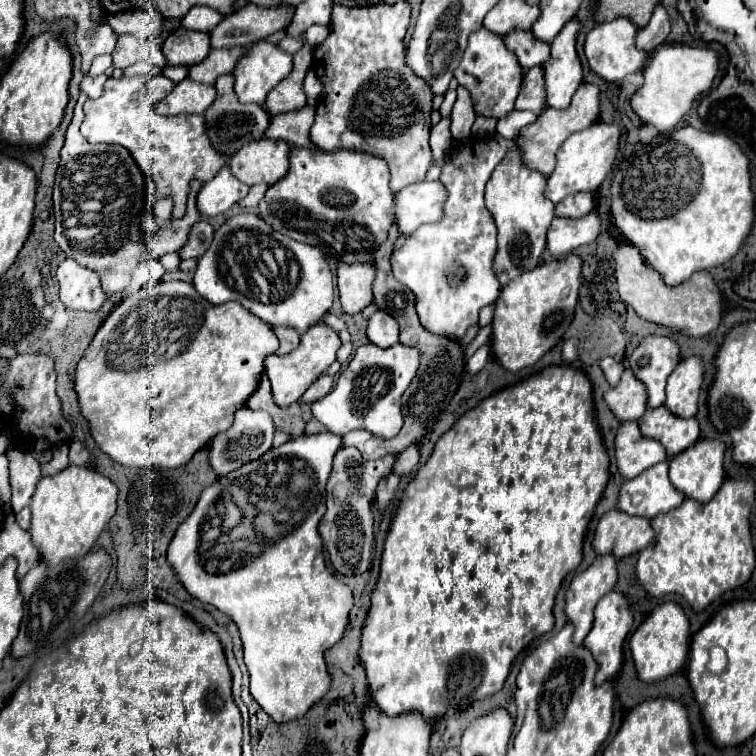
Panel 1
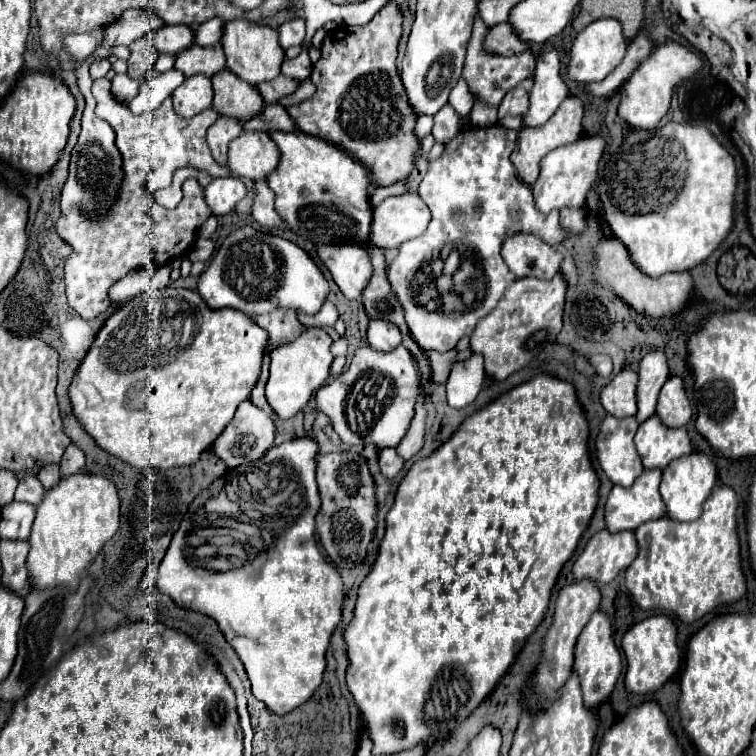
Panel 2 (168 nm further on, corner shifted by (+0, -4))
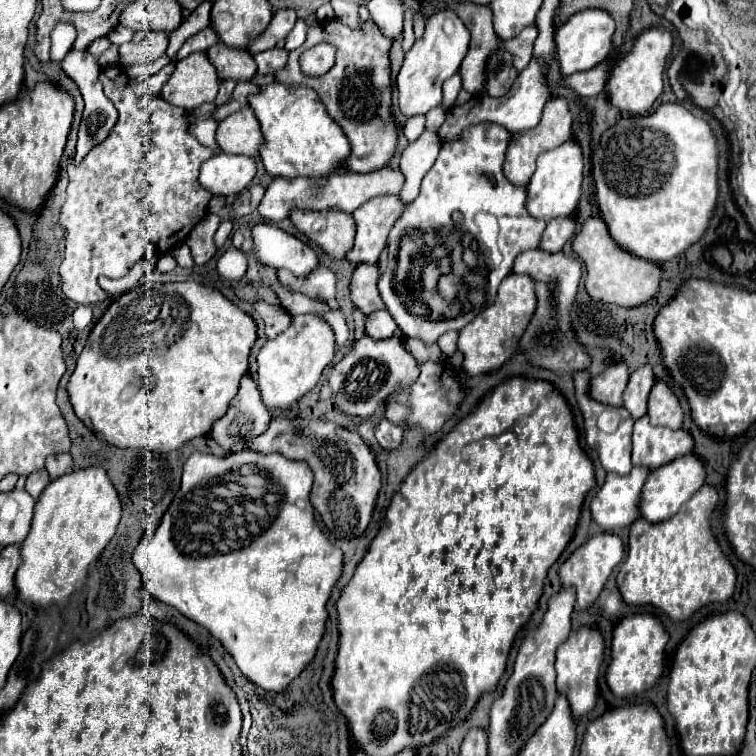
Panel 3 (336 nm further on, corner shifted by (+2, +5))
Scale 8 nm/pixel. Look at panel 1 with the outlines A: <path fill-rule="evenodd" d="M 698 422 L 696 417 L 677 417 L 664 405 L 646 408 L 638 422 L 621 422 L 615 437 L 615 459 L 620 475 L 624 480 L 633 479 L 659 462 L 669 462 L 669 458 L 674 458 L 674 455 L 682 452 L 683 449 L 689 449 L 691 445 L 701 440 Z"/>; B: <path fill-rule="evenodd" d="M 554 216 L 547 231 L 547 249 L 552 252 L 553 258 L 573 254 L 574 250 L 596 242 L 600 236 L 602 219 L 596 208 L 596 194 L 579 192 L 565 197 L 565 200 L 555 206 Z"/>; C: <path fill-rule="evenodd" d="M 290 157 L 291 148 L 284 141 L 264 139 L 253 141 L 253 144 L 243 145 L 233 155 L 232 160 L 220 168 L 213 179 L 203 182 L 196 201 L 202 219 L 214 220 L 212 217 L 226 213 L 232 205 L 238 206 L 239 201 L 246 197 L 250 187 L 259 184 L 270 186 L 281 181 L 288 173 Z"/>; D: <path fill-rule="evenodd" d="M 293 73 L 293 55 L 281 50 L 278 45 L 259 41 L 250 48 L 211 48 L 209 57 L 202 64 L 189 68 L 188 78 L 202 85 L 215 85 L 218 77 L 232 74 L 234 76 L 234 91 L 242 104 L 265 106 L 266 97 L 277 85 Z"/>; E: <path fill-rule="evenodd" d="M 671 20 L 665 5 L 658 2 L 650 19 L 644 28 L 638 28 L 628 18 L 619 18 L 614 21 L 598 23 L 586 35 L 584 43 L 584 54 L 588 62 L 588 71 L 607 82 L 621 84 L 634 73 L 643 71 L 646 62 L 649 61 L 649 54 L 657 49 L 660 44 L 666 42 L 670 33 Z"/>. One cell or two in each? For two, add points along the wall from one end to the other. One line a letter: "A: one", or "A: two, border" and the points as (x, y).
A: two, border (638, 422), (640, 432), (645, 436), (654, 438), (669, 457)
B: two, border (595, 208), (581, 216), (555, 216)
C: two, border (228, 163), (230, 171), (249, 187)
D: two, border (248, 49), (239, 62), (230, 73)
E: two, border (639, 28), (635, 36), (635, 43), (649, 53)

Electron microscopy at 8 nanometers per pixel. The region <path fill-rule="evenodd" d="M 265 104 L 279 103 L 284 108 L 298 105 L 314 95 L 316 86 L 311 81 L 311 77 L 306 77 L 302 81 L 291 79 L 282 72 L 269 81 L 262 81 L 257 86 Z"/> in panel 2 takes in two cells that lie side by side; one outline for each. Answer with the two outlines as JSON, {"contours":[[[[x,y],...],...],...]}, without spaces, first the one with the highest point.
{"contours":[[[[282,72],[269,81],[262,81],[257,89],[260,91],[265,104],[273,104],[286,95],[291,95],[299,88],[299,81],[291,79]]],[[[306,77],[306,79],[299,82],[299,88],[291,95],[286,95],[279,99],[277,103],[282,105],[284,108],[298,105],[302,103],[302,101],[306,101],[306,99],[310,99],[312,95],[314,95],[316,86],[311,81],[311,77]]]]}

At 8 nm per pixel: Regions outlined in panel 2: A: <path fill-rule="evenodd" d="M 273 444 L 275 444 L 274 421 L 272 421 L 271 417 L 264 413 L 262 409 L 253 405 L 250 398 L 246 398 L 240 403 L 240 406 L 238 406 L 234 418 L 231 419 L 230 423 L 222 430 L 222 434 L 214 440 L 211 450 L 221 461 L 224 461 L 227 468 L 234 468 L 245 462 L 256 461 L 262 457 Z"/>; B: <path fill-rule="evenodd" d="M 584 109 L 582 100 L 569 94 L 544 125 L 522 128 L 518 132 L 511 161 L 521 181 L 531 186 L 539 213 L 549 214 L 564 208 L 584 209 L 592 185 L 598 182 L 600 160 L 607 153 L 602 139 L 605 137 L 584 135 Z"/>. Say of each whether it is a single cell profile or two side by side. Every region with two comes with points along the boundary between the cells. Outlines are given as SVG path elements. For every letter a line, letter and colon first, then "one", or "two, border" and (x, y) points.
A: one
B: two, border (583, 135), (568, 144), (553, 148), (540, 161), (538, 176), (531, 186)

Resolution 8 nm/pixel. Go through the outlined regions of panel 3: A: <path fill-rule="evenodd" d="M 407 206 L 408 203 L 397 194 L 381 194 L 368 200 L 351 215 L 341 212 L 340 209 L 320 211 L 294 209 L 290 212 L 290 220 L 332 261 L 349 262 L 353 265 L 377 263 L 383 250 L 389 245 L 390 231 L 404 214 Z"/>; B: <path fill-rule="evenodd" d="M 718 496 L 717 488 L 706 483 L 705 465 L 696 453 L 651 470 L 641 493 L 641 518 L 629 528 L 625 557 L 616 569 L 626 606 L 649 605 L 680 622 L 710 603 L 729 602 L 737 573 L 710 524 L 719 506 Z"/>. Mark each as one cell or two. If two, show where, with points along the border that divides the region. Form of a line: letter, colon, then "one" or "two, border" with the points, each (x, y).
A: two, border (351, 214), (354, 223), (354, 239), (346, 253), (346, 258), (349, 261)
B: two, border (707, 483), (669, 519), (652, 522), (644, 517), (641, 518)

